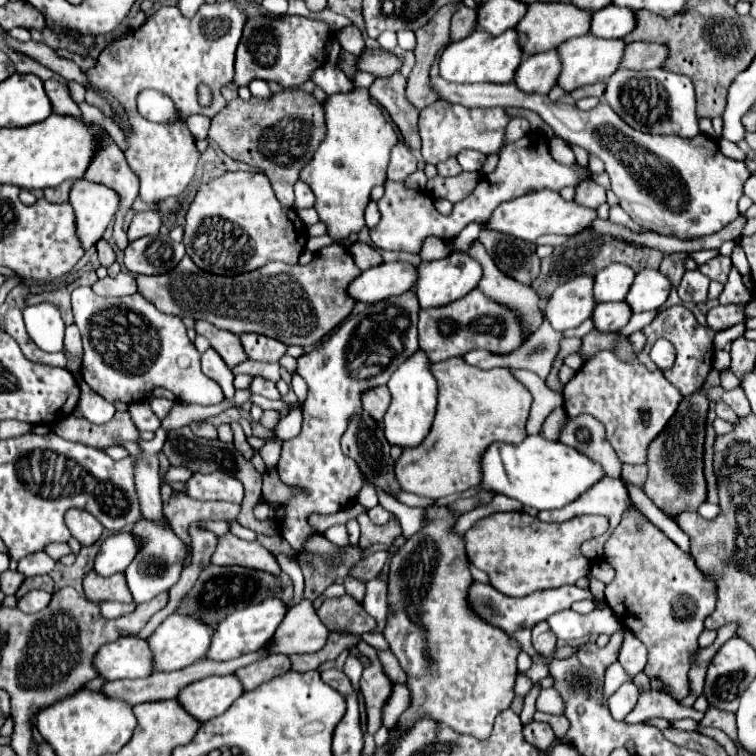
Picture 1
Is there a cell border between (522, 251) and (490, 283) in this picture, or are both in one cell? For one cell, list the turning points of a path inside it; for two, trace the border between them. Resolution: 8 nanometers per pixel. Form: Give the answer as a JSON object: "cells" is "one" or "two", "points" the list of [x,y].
{"cells":"two","points":[[479,239],[484,249],[487,249],[493,262],[499,267],[499,270],[503,271],[503,274],[514,278],[525,286],[531,286]]}

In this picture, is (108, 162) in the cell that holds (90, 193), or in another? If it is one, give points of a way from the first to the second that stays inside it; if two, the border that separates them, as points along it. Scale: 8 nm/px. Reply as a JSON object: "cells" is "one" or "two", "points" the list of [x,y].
{"cells":"two","points":[[82,179],[102,184],[103,186],[107,185],[111,190],[118,193],[120,202],[118,203],[114,219]]}

